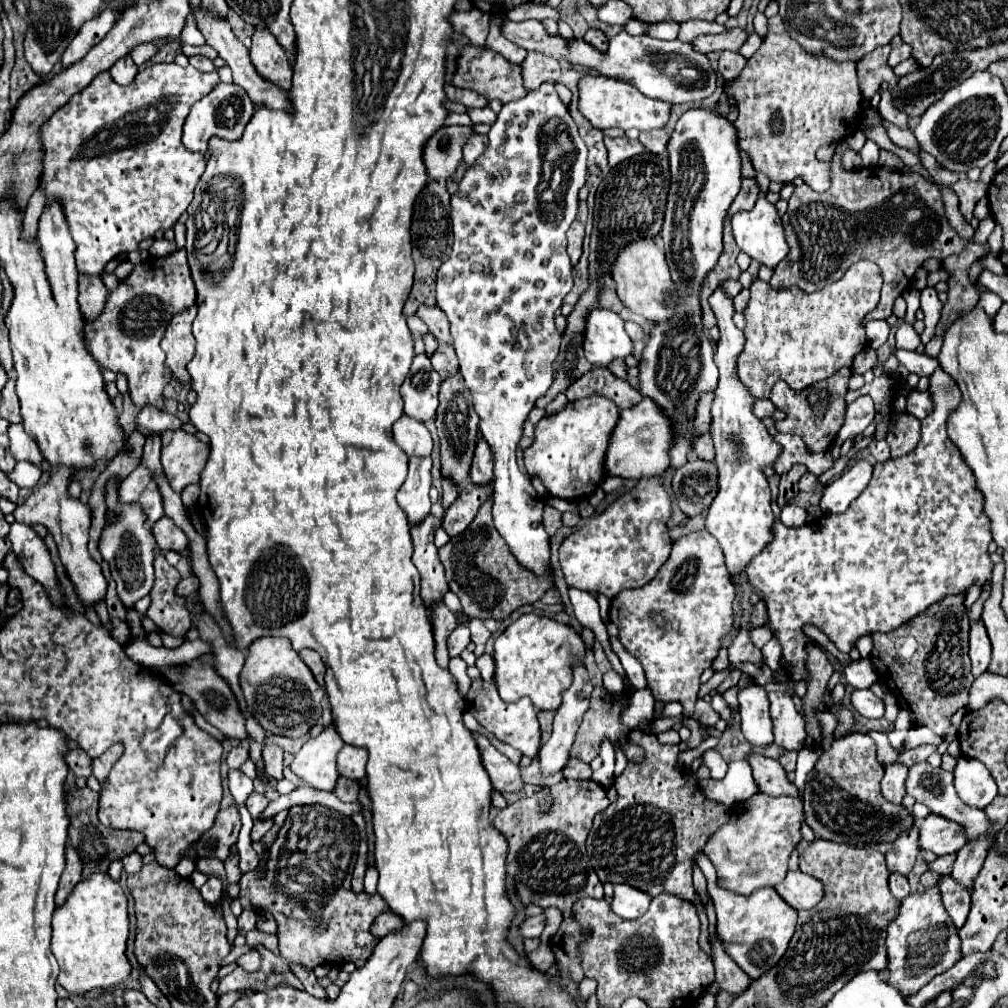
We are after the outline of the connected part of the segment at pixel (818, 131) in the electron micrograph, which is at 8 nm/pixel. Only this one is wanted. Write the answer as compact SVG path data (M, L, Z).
M773 16L773 18L769 18L769 32L767 32L767 36L763 38L761 48L749 58L747 66L741 70L741 74L739 74L735 80L725 82L725 92L727 92L727 94L733 94L735 100L737 100L737 104L739 104L739 118L735 120L735 126L737 126L739 132L741 132L741 140L739 140L739 142L741 142L741 150L747 152L747 156L751 158L753 168L755 168L757 172L763 172L771 182L781 182L781 184L783 184L783 182L791 182L791 180L795 180L797 176L801 176L816 192L825 192L825 190L829 188L829 164L819 162L817 156L815 156L815 152L819 150L819 146L823 146L823 144L833 144L833 142L837 142L837 140L847 138L847 136L853 134L855 130L859 130L859 110L861 110L861 98L863 98L863 96L861 96L861 90L859 90L859 86L857 86L855 62L831 62L831 60L827 60L827 58L809 56L809 54L787 34L781 16Z

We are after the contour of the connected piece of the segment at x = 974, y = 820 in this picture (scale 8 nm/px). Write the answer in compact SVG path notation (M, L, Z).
M917 762L909 768L909 774L907 774L907 780L905 780L905 790L909 796L913 796L917 802L929 806L929 810L933 814L939 814L939 816L945 816L957 824L961 824L965 828L965 834L967 834L967 840L975 840L979 834L983 834L987 828L989 828L989 818L985 816L983 810L979 808L971 808L967 804L963 804L955 792L955 786L953 786L953 774L943 770L943 768L933 768L929 766L927 762Z

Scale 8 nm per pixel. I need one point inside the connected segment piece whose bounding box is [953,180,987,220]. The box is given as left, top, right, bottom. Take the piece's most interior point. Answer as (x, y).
(969, 192)

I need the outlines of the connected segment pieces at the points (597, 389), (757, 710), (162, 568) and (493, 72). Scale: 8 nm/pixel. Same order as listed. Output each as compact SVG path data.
M593 366L585 376L575 380L565 394L569 402L599 394L613 400L619 410L631 408L633 404L639 404L643 400L641 392L635 390L627 380L621 380L613 376L607 368L597 368L597 366Z
M759 684L739 692L739 716L743 736L751 746L767 746L773 742L769 700L767 692Z
M155 552L155 582L151 588L151 608L147 616L165 634L183 636L191 626L191 614L187 610L187 598L175 594L175 586L181 574L175 566L169 566L163 552Z
M465 46L461 50L461 56L457 60L459 68L453 76L453 84L459 88L471 88L479 94L485 94L489 100L497 98L503 104L511 102L511 100L519 100L527 94L527 88L523 84L523 74L521 74L521 66L513 64L509 60L505 60L501 54L489 50L489 48L477 48L477 46Z

